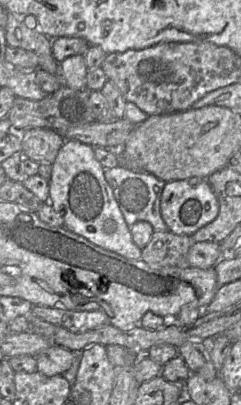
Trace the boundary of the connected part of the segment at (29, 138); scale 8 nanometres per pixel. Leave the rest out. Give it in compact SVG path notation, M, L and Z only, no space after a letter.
M44 128L28 129L20 133L24 158L39 164L53 164L56 156L66 141L56 131Z

